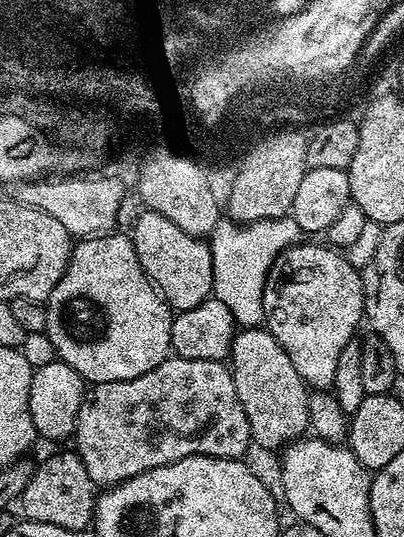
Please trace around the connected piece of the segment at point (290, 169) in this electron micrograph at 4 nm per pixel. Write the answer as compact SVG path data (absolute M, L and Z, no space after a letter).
M287 134L265 141L260 148L254 149L252 156L245 161L235 190L227 193L229 213L233 216L230 218L237 223L248 223L286 216L293 208L295 190L299 187L307 168L305 159L308 146L302 145L301 137Z

